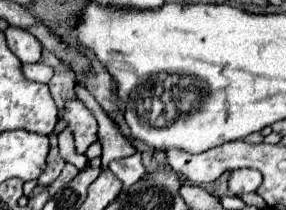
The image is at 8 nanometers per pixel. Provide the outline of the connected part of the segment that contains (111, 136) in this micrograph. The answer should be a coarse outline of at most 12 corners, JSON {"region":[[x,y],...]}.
{"region":[[76,82],[76,96],[98,120],[102,170],[136,148],[122,136],[100,104]]}

